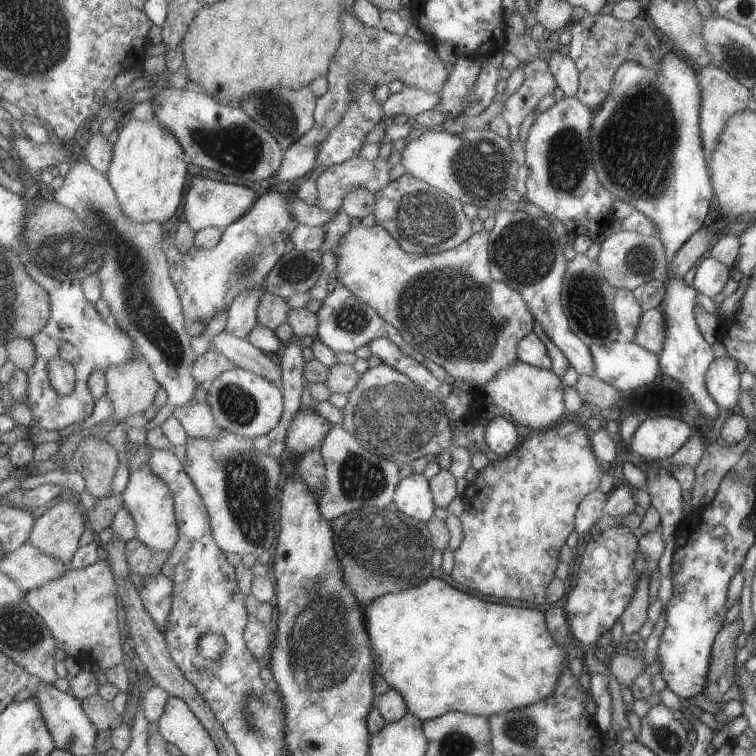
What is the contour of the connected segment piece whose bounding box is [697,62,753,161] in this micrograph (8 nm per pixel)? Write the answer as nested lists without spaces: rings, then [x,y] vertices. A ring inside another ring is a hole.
[[[713,63],[705,65],[697,71],[700,88],[700,137],[705,158],[711,159],[712,150],[716,147],[718,134],[722,131],[725,121],[734,113],[747,108],[753,108],[753,98],[750,89],[745,88],[735,77],[723,68]]]

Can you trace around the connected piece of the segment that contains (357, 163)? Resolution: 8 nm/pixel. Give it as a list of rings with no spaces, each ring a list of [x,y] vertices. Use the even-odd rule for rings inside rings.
[[[357,156],[346,160],[343,164],[319,170],[314,177],[318,184],[318,207],[328,213],[334,213],[342,208],[343,199],[351,189],[367,189],[374,193],[385,189],[391,182],[391,164],[387,159],[368,161]]]

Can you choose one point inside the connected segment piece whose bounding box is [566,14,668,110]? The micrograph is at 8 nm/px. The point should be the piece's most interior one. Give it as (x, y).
(598, 44)

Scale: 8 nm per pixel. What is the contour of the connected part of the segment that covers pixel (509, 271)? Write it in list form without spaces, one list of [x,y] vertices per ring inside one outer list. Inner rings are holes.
[[[501,207],[492,213],[494,225],[489,234],[489,261],[491,278],[499,282],[506,283],[511,288],[522,295],[522,299],[530,310],[534,322],[542,326],[544,338],[551,340],[555,346],[563,353],[567,359],[568,366],[574,368],[578,375],[591,375],[593,370],[590,352],[579,338],[569,330],[567,317],[563,314],[560,303],[560,290],[562,276],[566,267],[566,259],[563,257],[561,246],[556,242],[557,234],[553,231],[552,220],[546,216],[532,217],[523,211],[516,210],[514,207]]]

